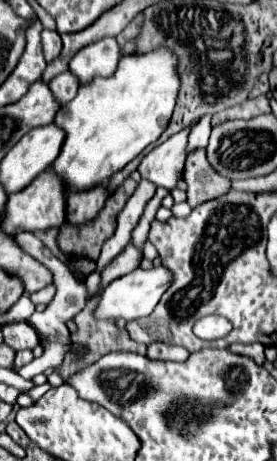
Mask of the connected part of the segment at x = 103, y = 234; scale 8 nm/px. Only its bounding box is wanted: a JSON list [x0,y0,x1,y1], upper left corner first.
[56,177,138,261]

